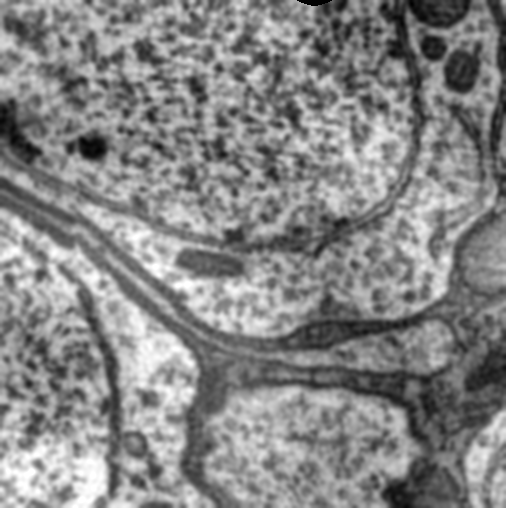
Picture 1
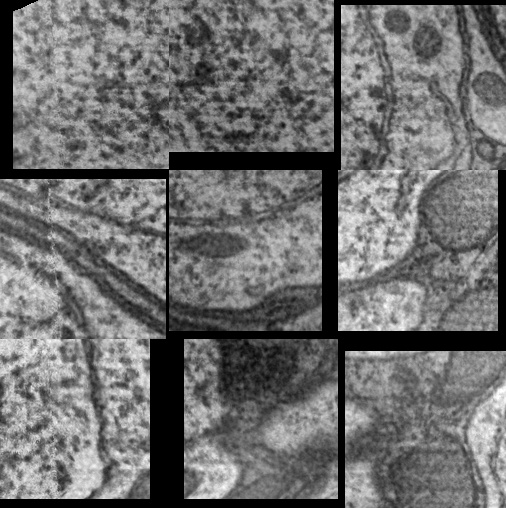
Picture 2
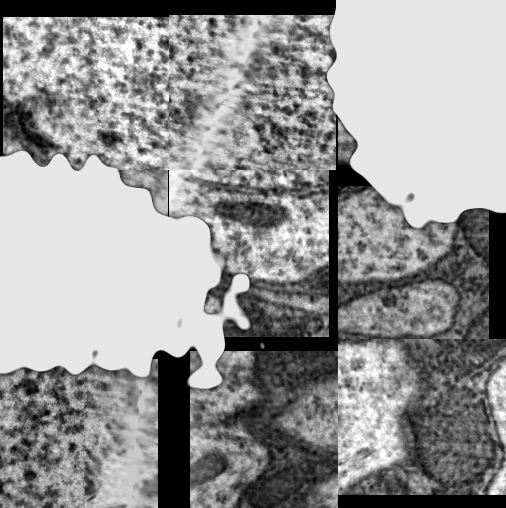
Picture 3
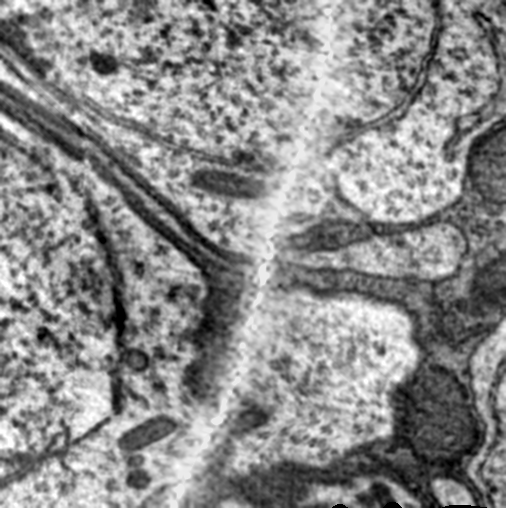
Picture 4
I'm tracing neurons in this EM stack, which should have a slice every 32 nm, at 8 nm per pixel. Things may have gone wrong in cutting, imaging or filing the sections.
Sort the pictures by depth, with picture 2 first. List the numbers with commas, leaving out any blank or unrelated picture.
2, 3, 4, 1

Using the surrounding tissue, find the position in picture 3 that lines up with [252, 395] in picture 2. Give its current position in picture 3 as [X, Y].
[289, 380]

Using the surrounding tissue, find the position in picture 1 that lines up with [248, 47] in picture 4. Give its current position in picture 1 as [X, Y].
[236, 127]

